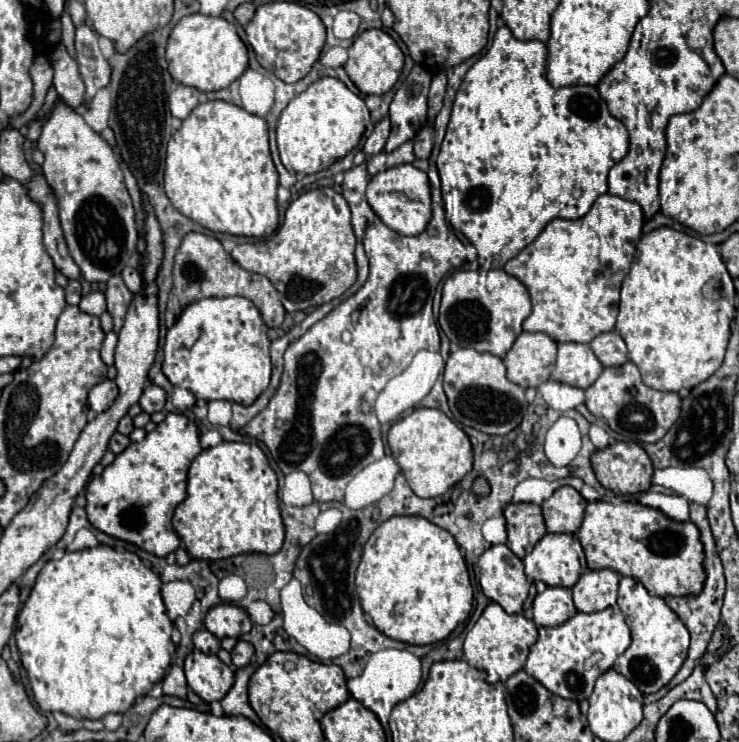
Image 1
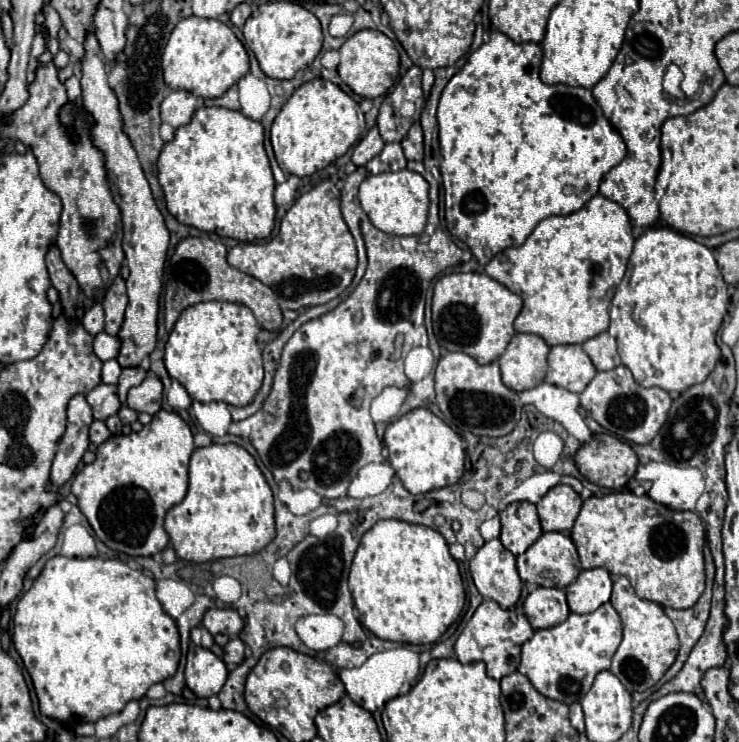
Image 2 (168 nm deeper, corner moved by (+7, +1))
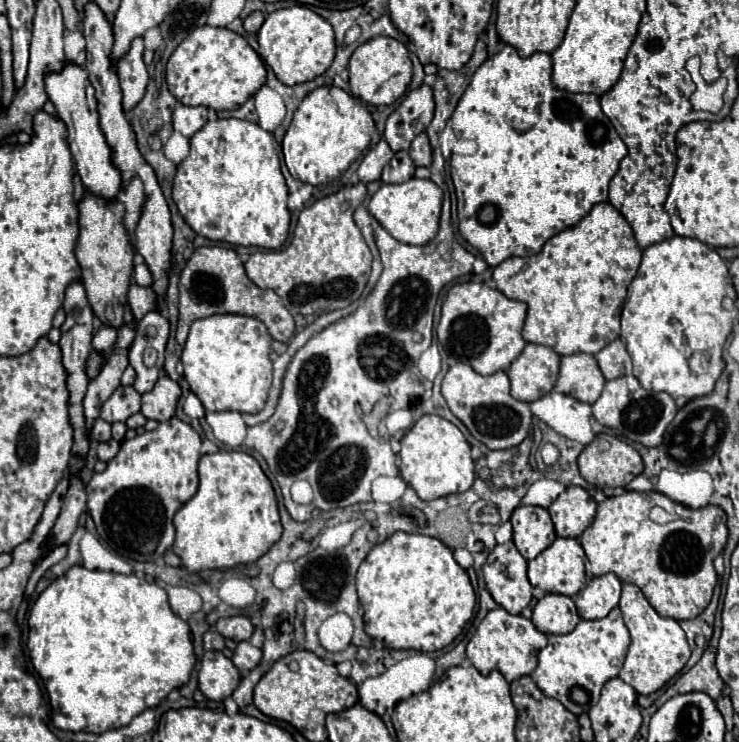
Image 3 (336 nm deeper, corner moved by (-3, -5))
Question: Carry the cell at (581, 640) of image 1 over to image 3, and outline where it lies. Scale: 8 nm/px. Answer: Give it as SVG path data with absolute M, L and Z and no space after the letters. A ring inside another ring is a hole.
M614 608L606 618L580 620L572 632L562 636L548 636L546 648L538 652L538 668L530 676L546 696L560 700L566 710L578 716L588 712L598 702L602 686L610 678L618 676L628 646L630 632L622 620L620 608ZM614 662L620 662L620 668Z

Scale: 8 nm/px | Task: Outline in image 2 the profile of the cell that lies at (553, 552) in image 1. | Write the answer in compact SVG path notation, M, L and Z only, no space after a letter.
M544 532L524 554L516 558L516 566L520 572L520 578L524 582L532 580L538 586L550 586L550 588L566 588L572 584L580 572L578 554L572 538L564 532Z

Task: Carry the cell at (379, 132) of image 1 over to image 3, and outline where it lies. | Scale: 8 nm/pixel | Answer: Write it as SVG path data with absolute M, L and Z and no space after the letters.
M380 140L374 148L368 150L368 154L362 158L360 166L358 166L358 176L362 182L372 182L378 180L382 174L382 168L392 160L394 152L388 146L386 140Z

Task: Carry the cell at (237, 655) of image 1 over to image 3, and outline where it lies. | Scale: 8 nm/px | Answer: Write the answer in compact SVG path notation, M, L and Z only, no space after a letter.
M240 642L234 650L232 662L238 670L252 670L262 658L262 650L254 648L250 642Z

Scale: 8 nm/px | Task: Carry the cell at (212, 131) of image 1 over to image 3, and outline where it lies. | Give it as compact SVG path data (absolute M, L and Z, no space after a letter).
M238 118L206 122L206 126L190 138L190 154L178 164L172 186L172 198L190 228L210 240L240 246L260 246L266 250L280 248L288 238L291 213L286 208L288 188L281 172L279 151L276 138L254 122Z

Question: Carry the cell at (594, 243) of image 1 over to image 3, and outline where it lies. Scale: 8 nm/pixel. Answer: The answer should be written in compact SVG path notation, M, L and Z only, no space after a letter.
M602 202L596 204L578 224L554 234L538 254L528 258L510 256L504 260L494 268L492 278L504 296L528 304L528 318L522 330L526 342L550 346L560 356L576 352L596 354L620 336L620 312L626 298L626 288L640 266L640 258L642 250L626 218L614 206L610 206L610 202Z

